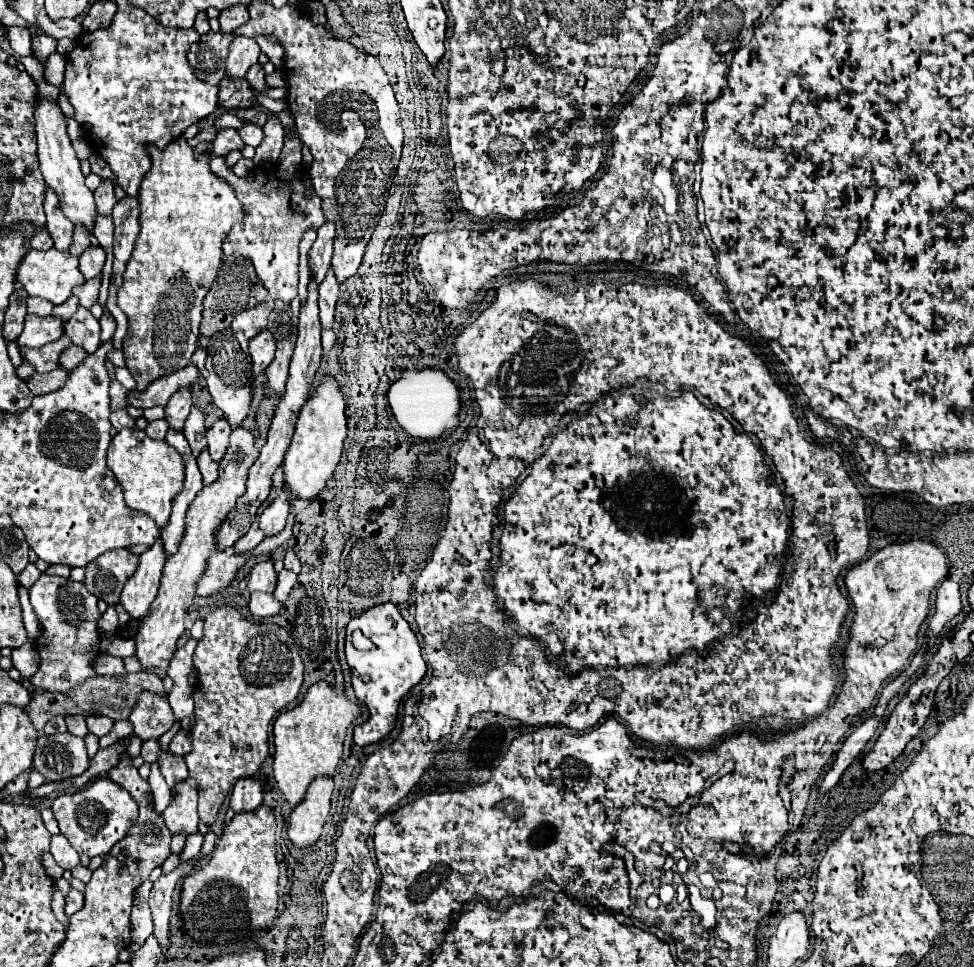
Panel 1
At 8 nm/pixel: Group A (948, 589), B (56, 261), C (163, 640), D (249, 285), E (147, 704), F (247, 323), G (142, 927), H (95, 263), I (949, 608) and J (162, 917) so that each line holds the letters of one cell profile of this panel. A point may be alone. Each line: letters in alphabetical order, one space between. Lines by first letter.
A I
B
C
D
E
F
G
H
J

